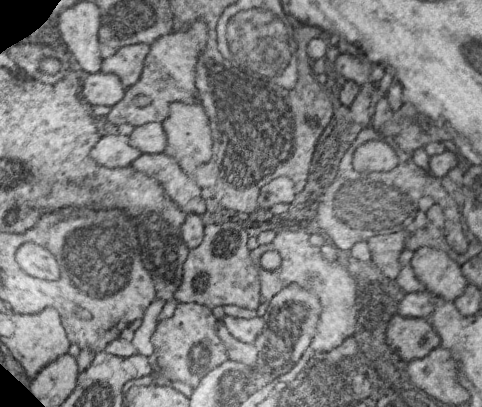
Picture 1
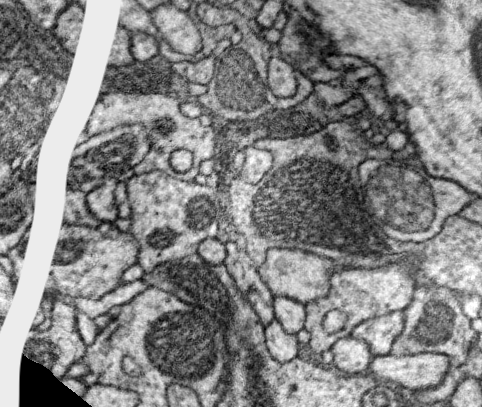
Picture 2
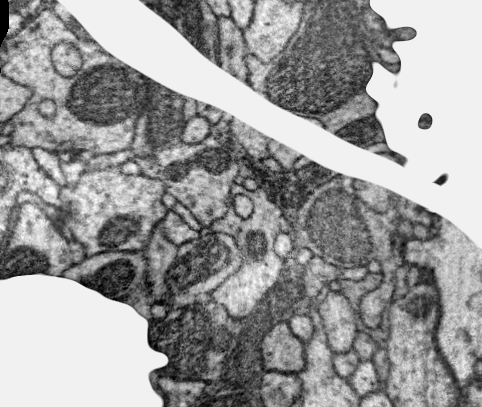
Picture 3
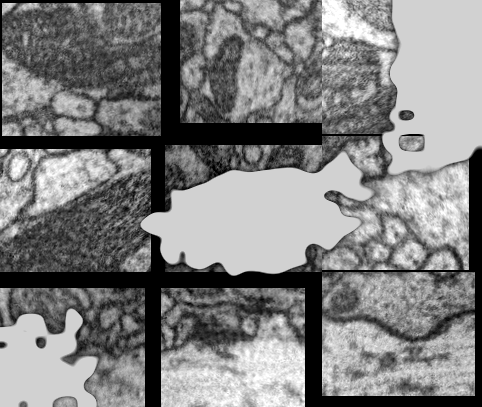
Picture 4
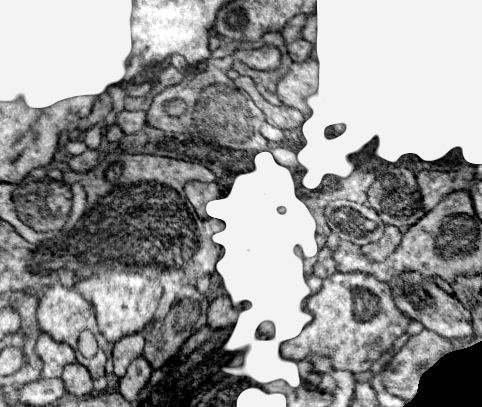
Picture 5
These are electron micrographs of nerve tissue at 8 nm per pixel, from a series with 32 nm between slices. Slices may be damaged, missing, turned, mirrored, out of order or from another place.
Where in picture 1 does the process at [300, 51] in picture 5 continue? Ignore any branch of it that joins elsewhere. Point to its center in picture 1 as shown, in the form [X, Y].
[474, 270]

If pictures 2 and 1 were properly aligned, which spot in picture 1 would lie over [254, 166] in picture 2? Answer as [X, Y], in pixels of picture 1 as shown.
[275, 194]

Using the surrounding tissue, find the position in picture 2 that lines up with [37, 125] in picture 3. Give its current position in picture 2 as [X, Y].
[109, 360]

